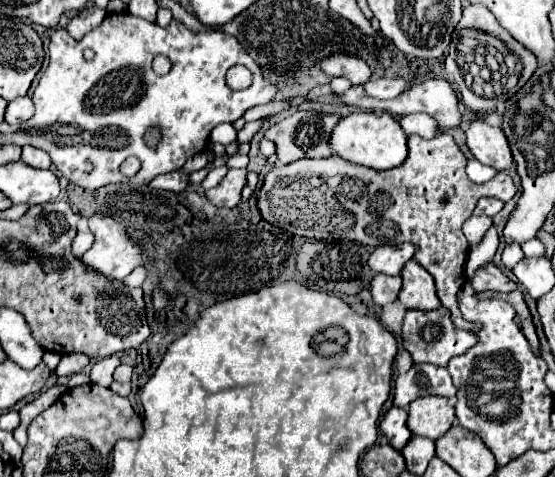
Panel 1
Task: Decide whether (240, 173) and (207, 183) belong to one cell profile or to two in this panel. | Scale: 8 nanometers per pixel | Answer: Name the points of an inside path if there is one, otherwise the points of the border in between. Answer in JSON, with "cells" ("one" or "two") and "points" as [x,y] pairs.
{"cells":"two","points":[[205,192],[210,190],[210,188],[214,188],[214,186],[218,186],[230,169]]}

